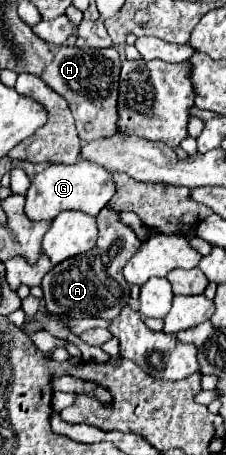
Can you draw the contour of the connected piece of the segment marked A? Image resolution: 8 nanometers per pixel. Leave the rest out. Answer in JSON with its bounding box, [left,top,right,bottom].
[42,207,140,319]

